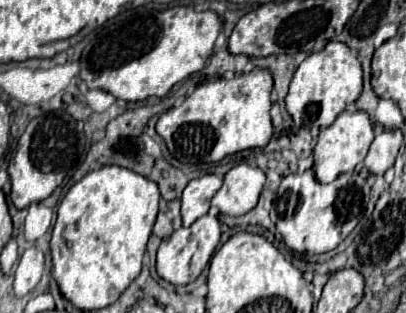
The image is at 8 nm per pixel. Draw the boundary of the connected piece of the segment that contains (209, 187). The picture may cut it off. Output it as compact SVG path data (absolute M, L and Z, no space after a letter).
M205 174L187 184L181 196L183 226L191 226L199 216L207 214L209 202L215 196L215 192L221 188L221 184L223 184L223 176L219 174Z

